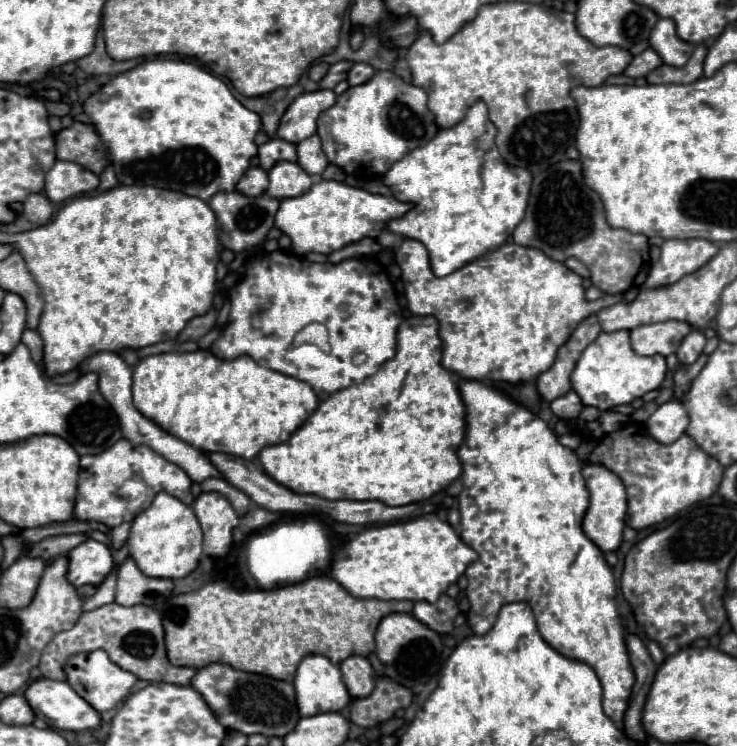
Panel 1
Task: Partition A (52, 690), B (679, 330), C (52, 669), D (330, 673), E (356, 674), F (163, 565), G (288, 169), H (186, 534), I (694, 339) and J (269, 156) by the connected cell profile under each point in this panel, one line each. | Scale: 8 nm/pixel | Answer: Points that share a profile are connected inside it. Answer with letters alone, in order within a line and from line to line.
A
B
C
D
E
F H
G
I
J

